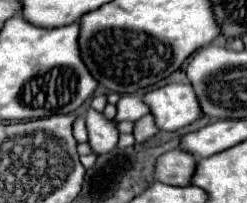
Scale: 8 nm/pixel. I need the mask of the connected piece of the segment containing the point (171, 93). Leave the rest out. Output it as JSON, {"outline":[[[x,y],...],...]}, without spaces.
{"outline":[[[166,84],[144,96],[160,130],[176,132],[202,118],[200,102],[190,84]]]}

